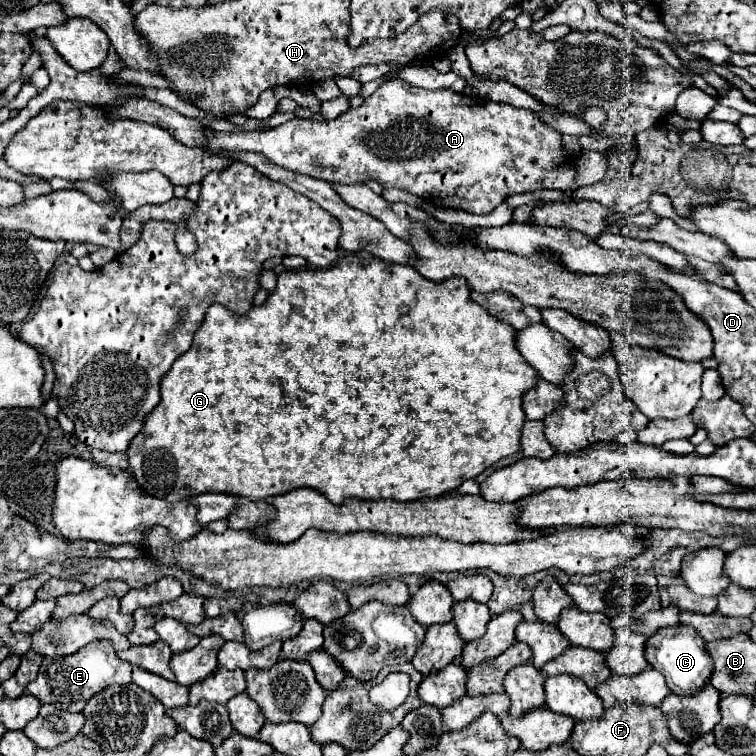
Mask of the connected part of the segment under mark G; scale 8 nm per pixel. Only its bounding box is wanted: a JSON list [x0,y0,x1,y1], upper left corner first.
[126,254,536,504]

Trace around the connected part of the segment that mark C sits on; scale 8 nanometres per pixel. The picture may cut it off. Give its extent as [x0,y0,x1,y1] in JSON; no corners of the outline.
[646,626,712,696]

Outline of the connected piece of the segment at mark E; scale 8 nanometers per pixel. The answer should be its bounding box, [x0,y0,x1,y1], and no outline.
[28,640,132,712]

